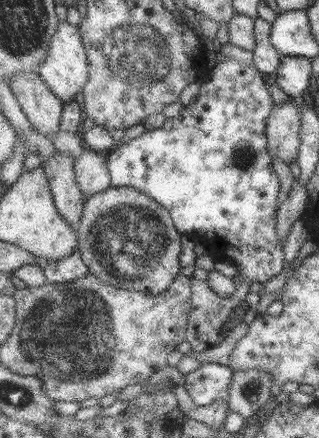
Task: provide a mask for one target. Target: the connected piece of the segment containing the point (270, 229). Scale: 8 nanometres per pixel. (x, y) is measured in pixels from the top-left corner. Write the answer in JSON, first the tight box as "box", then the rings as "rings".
{"box":[108,58,288,284],"rings":[[[223,58],[221,62],[216,62],[212,67],[212,73],[208,79],[204,79],[198,97],[188,106],[183,106],[177,116],[170,117],[164,121],[163,126],[151,131],[145,131],[144,134],[122,143],[117,148],[109,153],[108,166],[111,170],[113,186],[128,186],[137,188],[140,192],[146,193],[149,198],[156,200],[164,208],[171,210],[171,217],[175,222],[176,228],[181,234],[203,234],[206,231],[214,232],[216,236],[226,240],[228,244],[228,258],[232,260],[232,264],[237,268],[237,276],[250,284],[253,282],[265,283],[278,276],[284,267],[288,266],[284,262],[284,247],[279,234],[277,233],[277,200],[280,197],[281,180],[279,174],[274,170],[273,156],[269,153],[268,137],[267,137],[267,122],[272,109],[276,106],[272,100],[271,92],[268,92],[266,84],[266,73],[256,68],[255,64],[244,66],[233,58]]]}

